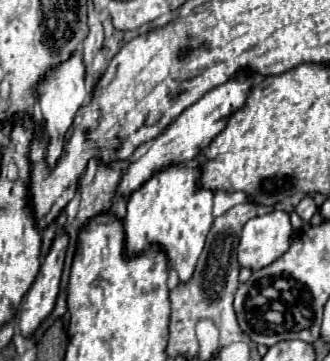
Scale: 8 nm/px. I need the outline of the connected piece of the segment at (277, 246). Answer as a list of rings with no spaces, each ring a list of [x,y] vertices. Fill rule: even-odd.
[[[274,210],[264,216],[250,218],[242,230],[238,246],[238,262],[244,268],[260,270],[280,258],[292,242],[290,214]]]

